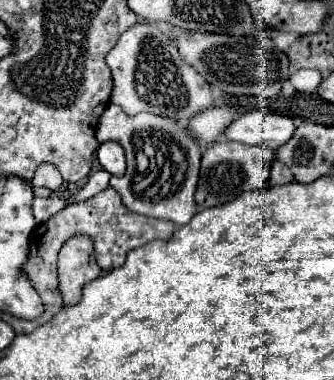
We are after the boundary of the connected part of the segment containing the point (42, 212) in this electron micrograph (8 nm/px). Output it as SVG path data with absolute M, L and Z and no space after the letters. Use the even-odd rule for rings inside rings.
M47 197L47 199L33 199L33 213L37 223L47 223L55 213L59 213L67 205L65 197Z

